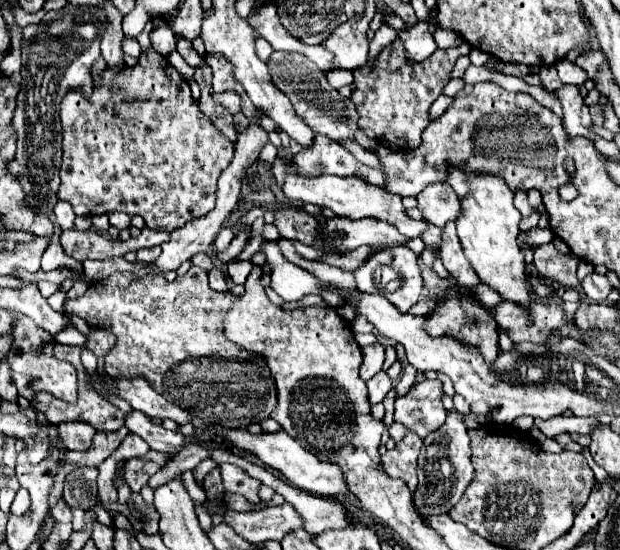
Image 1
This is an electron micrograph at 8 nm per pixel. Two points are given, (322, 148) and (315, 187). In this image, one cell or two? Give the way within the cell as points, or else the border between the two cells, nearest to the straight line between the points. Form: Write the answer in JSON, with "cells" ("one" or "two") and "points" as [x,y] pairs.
{"cells":"two","points":[[294,160],[296,171],[306,177],[314,178],[322,175],[340,177],[361,176],[369,184],[382,185]]}

